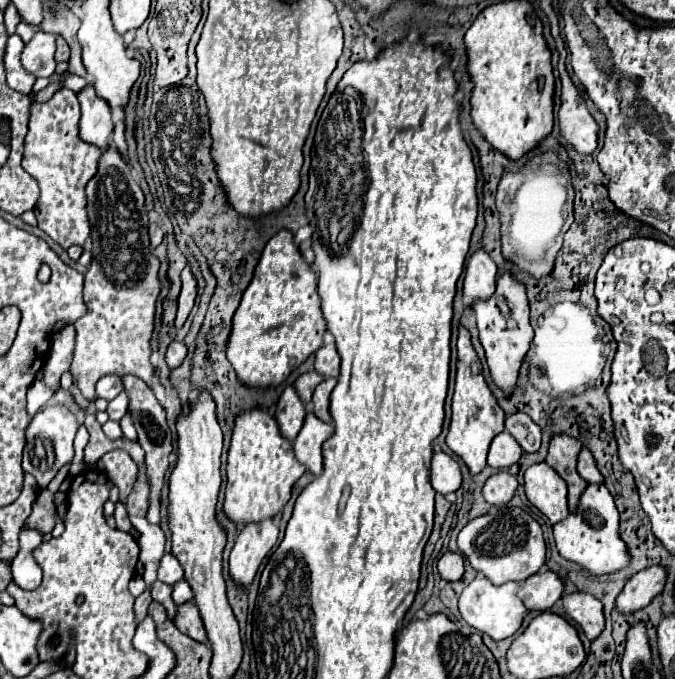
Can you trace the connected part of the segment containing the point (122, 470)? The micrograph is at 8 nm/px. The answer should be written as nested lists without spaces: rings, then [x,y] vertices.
[[[111,450],[99,460],[99,470],[103,470],[119,488],[119,498],[125,500],[135,484],[137,464],[125,450]]]

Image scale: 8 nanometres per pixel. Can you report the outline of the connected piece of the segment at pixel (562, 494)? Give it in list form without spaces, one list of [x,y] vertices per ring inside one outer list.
[[[545,462],[533,464],[525,470],[525,494],[527,500],[551,520],[551,524],[561,522],[569,514],[567,486]]]

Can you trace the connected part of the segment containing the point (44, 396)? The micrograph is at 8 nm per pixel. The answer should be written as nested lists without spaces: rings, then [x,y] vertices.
[[[35,380],[27,391],[27,411],[33,417],[39,409],[52,397],[54,390],[42,381]]]

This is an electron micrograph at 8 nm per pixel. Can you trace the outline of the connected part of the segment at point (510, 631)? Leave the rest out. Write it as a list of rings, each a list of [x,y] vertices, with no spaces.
[[[485,576],[475,578],[459,596],[459,612],[463,616],[463,620],[473,626],[479,632],[489,634],[493,640],[505,640],[509,636],[513,636],[521,624],[523,624],[523,616],[527,612],[527,608],[523,606],[523,602],[517,596],[519,583],[507,582],[501,586],[491,584]]]

